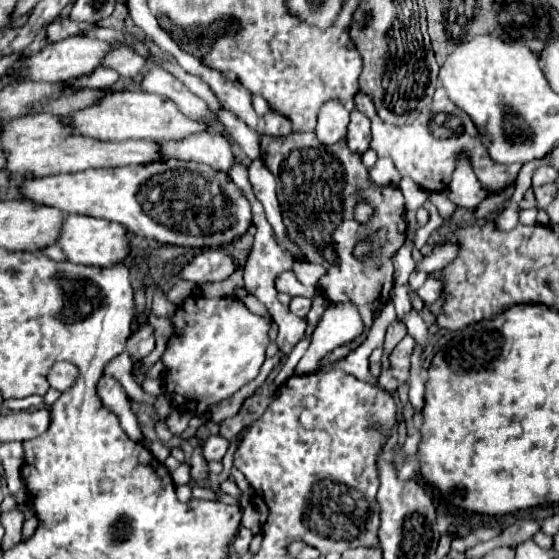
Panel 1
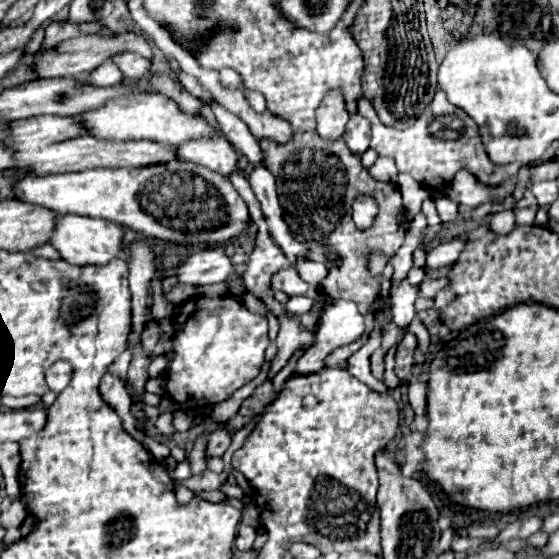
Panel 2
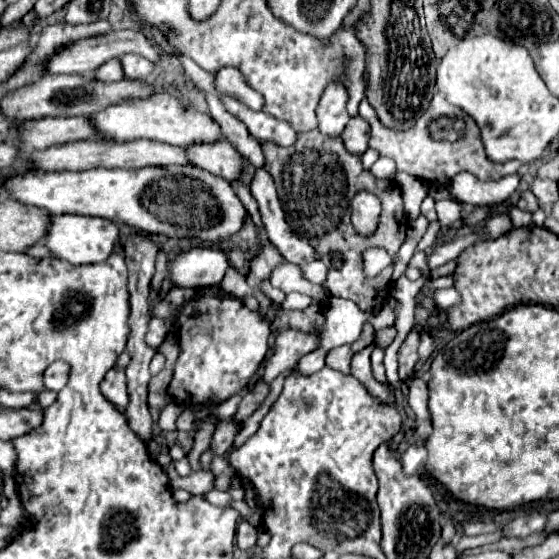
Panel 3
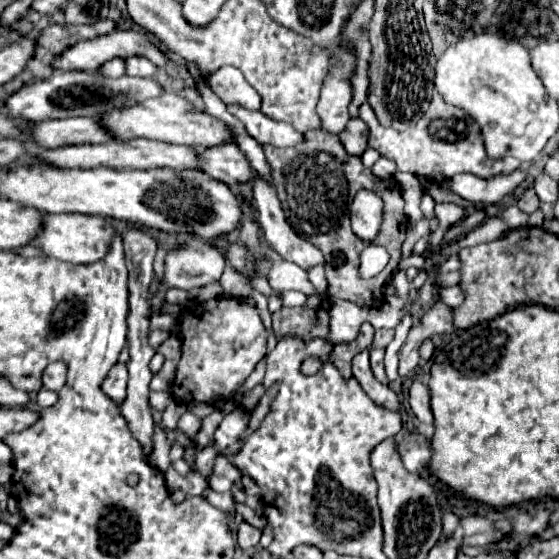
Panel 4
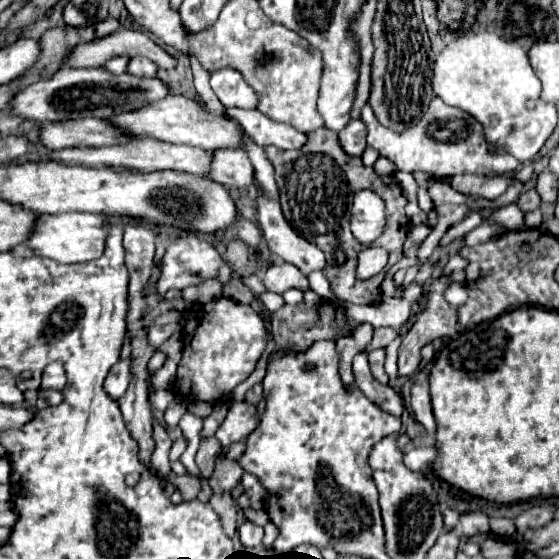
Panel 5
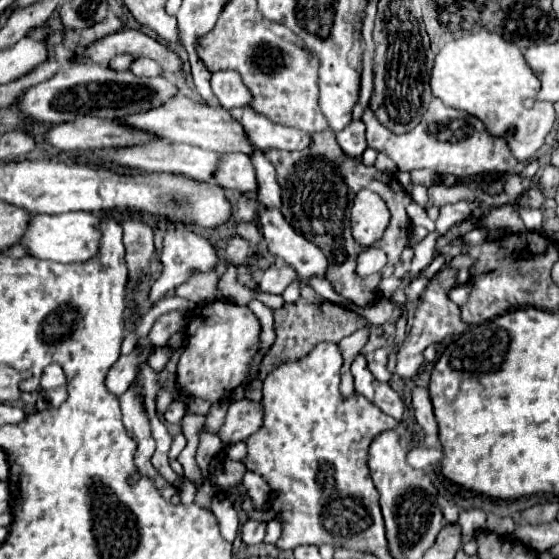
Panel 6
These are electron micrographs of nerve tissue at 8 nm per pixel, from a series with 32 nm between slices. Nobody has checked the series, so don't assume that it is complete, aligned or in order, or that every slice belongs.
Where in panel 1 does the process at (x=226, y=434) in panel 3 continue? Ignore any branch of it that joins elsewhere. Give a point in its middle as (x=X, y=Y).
(x=216, y=447)

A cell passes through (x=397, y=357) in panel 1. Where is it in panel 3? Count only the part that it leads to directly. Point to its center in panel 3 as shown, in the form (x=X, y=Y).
(x=407, y=355)

